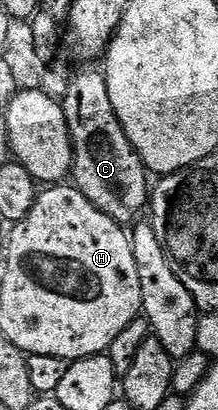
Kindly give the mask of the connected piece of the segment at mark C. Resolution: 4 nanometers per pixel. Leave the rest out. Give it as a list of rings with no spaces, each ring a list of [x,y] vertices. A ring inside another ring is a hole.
[[[98,68],[82,69],[79,73],[72,74],[70,82],[66,85],[66,94],[61,94],[60,100],[74,152],[73,184],[97,209],[104,211],[104,215],[111,217],[117,225],[133,226],[147,212],[152,185],[151,182],[146,182],[146,177],[148,178],[146,165],[132,147],[120,119],[112,107],[112,99],[108,99],[108,83],[105,72]]]

